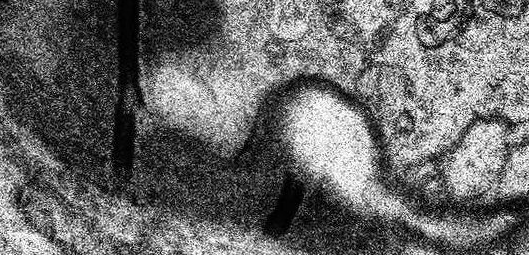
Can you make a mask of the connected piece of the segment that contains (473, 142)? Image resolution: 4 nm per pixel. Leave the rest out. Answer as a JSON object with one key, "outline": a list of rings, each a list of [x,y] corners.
{"outline":[[[478,119],[466,130],[465,136],[457,145],[451,147],[443,161],[441,169],[441,180],[445,183],[445,191],[451,195],[457,202],[469,201],[485,194],[490,188],[496,186],[499,173],[504,164],[507,151],[511,144],[509,137],[510,128],[508,124],[501,119]]]}

